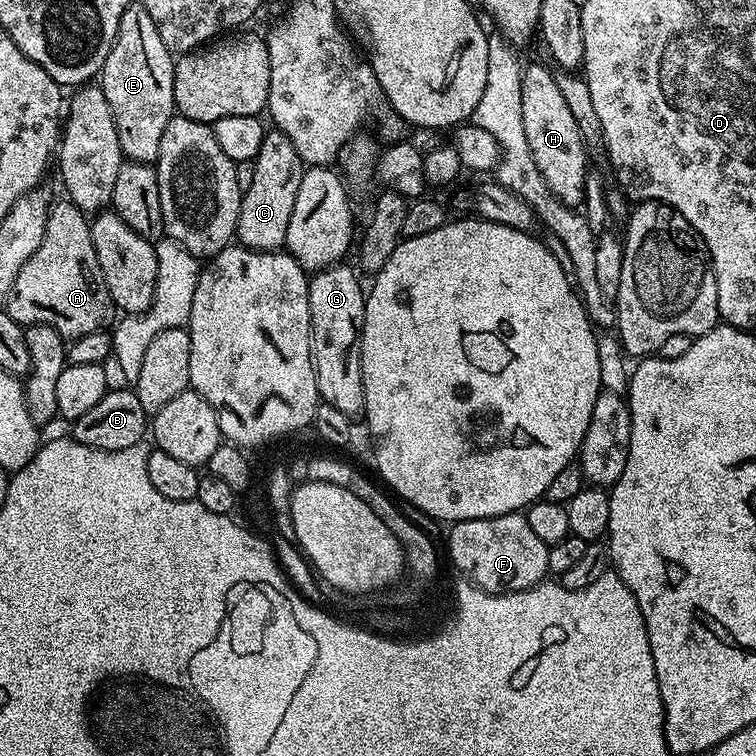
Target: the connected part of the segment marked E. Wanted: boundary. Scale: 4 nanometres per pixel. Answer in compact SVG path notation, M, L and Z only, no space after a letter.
M134 2L122 14L114 46L98 73L100 88L112 107L114 126L118 130L118 146L125 161L155 165L162 146L162 134L166 134L166 126L176 112L175 69L173 53L169 52L166 42L162 42L158 35L154 18L146 14L140 3Z

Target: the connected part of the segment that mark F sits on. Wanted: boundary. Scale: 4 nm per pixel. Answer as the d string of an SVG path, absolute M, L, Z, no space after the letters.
M511 512L494 518L458 520L451 525L451 528L452 533L448 536L448 556L452 559L453 566L464 575L461 577L465 581L477 584L484 592L489 592L495 596L521 592L527 588L533 588L549 575L549 545L544 544L542 538L536 537L534 530L530 530L527 515L520 512Z

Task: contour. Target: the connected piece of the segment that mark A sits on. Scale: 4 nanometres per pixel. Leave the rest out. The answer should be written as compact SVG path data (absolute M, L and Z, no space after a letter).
M61 198L60 201L53 203L48 209L48 221L46 222L46 234L42 238L42 246L38 246L38 250L34 250L34 255L30 257L30 262L26 262L26 266L22 266L22 270L18 270L18 278L14 278L14 286L8 295L8 303L6 311L10 314L10 318L14 318L14 322L22 325L45 324L54 330L58 330L58 334L64 337L65 341L71 342L82 338L82 334L94 334L101 331L105 327L104 324L108 320L108 315L114 312L114 305L110 294L106 290L106 282L102 278L102 266L98 266L98 254L94 250L94 242L90 238L90 230L92 225L89 217L78 206L74 206L72 201L67 198Z

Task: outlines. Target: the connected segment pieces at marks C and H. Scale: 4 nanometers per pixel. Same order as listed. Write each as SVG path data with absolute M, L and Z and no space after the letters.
M275 130L264 133L262 150L258 150L254 160L254 179L250 190L240 197L240 213L236 223L235 239L246 248L256 252L275 252L284 248L286 226L290 226L290 213L294 210L294 197L302 183L305 170L304 159L294 150L294 144L286 134Z
M540 62L533 63L522 71L522 126L526 129L526 142L530 142L530 154L534 154L534 163L537 164L539 173L557 199L569 206L583 205L584 183L590 171L589 165L587 166L589 153L580 137L578 123L574 122L574 117L554 82L553 69Z

